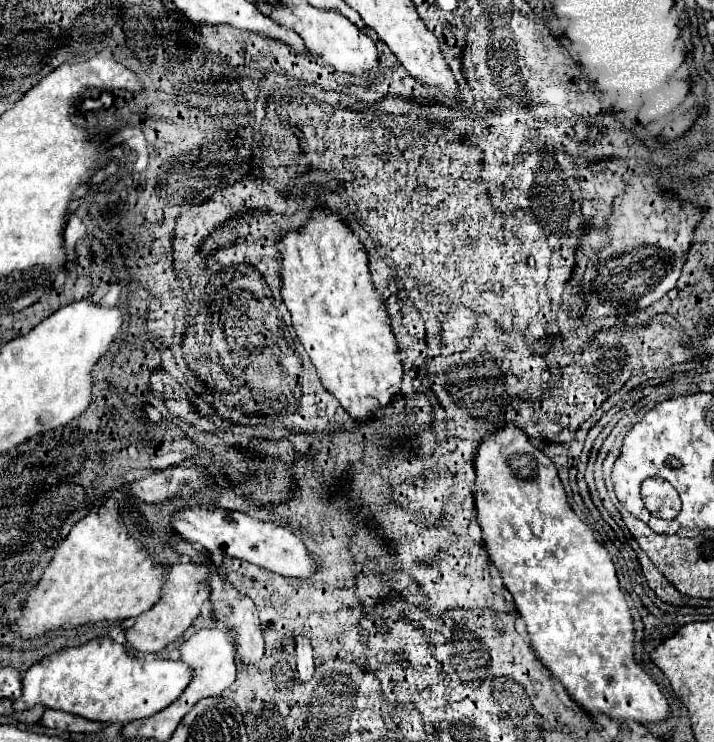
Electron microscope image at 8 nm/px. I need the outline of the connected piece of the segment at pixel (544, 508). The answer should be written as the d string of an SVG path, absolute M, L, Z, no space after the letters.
M508 424L492 438L482 440L478 448L476 518L490 560L500 570L504 586L512 594L516 610L526 622L534 650L550 670L550 676L564 686L568 696L590 716L604 714L620 724L630 720L644 720L646 724L664 722L670 716L670 704L660 686L634 658L636 630L630 608L620 590L616 568L606 548L568 506L556 466L530 444L528 436L516 428L516 424Z

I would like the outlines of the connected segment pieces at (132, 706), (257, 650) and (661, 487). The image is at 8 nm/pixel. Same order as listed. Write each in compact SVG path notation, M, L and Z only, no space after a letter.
M98 636L82 646L62 648L30 666L22 678L22 696L14 710L28 710L36 704L64 710L88 720L108 724L128 724L152 716L172 704L192 682L194 670L182 660L136 658L124 644L108 636Z
M214 570L210 574L210 588L212 588L212 596L210 602L214 604L214 614L216 620L220 620L226 628L234 628L238 632L238 656L242 660L242 664L258 664L264 656L264 638L262 638L262 630L260 630L260 620L258 620L258 610L254 606L254 602L240 594L218 570Z
M648 478L642 484L642 500L646 508L658 516L672 520L680 512L680 498L678 492L662 478Z

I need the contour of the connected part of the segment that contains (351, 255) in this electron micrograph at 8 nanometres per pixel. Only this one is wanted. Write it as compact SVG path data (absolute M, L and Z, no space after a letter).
M316 210L302 230L290 232L280 240L278 250L282 254L282 300L292 314L294 330L316 366L324 388L340 400L342 408L354 420L368 418L370 410L386 406L392 396L400 394L404 372L400 356L396 354L398 348L388 314L368 274L368 254L364 246L336 214Z

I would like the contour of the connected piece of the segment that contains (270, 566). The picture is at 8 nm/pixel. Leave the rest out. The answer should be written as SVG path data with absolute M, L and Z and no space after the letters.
M192 508L192 510L182 510L174 514L172 526L182 538L206 548L216 556L240 558L256 566L262 566L266 570L272 570L276 574L294 576L294 578L312 578L318 572L318 564L314 556L308 552L306 542L302 538L298 538L288 528L278 526L274 522L252 520L244 512L236 512L236 510L232 512L222 508L216 508L216 510Z

